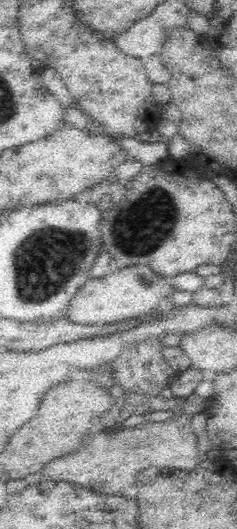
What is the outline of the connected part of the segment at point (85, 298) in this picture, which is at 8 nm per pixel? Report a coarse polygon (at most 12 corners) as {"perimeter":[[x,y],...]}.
{"perimeter":[[145,265],[88,279],[65,317],[126,321],[170,301],[175,285]]}

